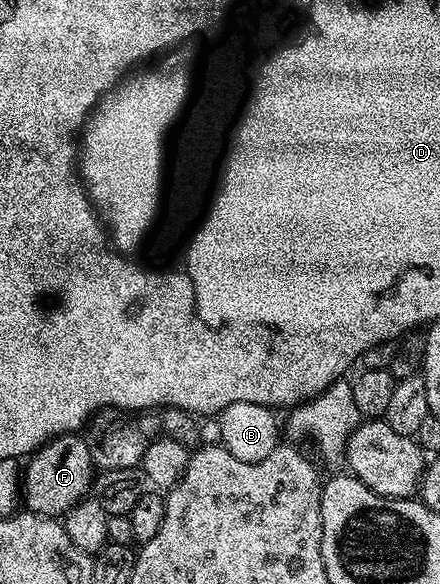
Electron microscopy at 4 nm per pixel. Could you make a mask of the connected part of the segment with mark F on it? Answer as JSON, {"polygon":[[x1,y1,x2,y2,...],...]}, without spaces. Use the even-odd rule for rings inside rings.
{"polygon":[[78,433,57,435,25,460,21,476,21,498,25,510,33,515,65,516,81,499,91,494,90,482,93,479,96,479,96,468,85,438]]}

